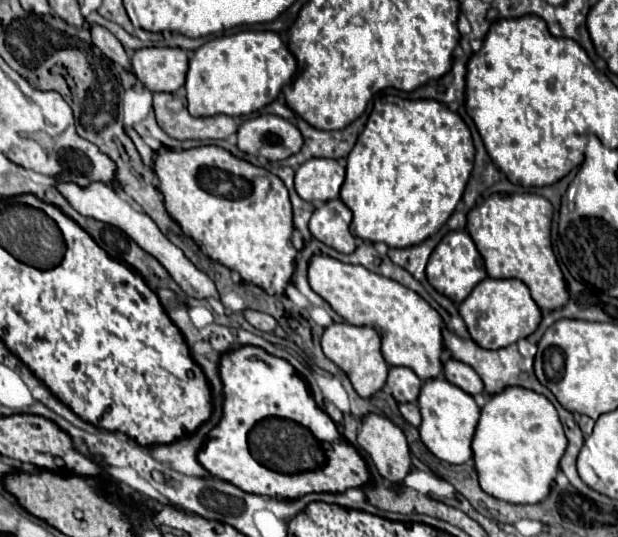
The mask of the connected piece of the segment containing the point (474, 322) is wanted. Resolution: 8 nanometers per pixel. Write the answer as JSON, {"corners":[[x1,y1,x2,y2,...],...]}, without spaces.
{"corners":[[481,280,481,284,477,284,477,288,473,288,473,292,461,302,459,314,465,320,471,338,489,350,505,348,519,338,527,338,541,322,541,310,531,298,527,284,521,280]]}

